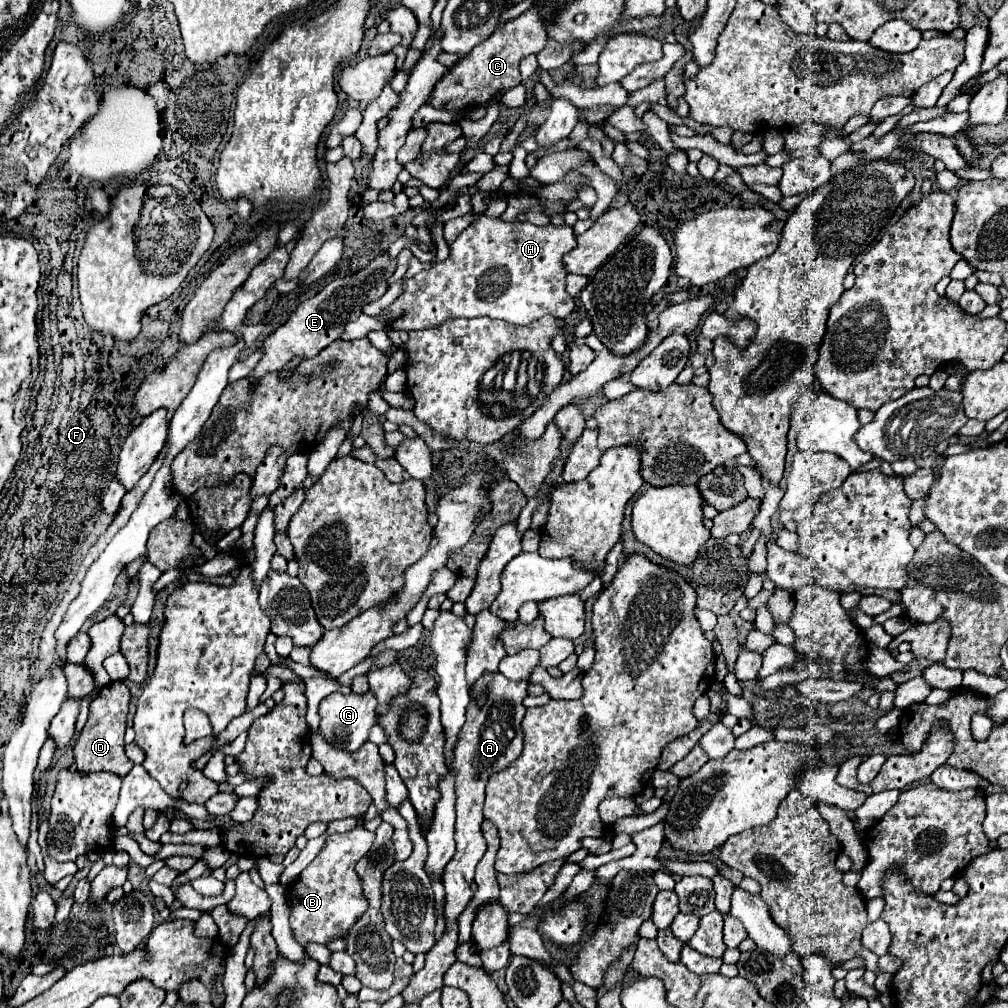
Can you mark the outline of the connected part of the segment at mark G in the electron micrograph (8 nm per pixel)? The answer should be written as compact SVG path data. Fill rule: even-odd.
M364 692L364 694L330 694L320 702L318 708L320 714L320 730L324 732L324 738L328 738L328 742L334 748L340 750L356 750L360 748L366 740L368 740L368 732L370 728L376 724L376 696L372 692Z

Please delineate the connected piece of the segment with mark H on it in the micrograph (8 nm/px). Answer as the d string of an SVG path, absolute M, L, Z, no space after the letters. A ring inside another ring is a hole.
M480 216L478 222L470 224L450 246L450 256L432 268L426 268L418 272L414 278L410 278L404 284L404 292L400 298L390 306L388 318L376 320L372 316L362 314L354 322L348 322L344 326L344 332L340 334L340 340L356 340L364 338L370 330L422 330L422 328L434 328L442 324L448 318L476 318L476 316L488 316L496 320L504 320L510 324L530 324L532 320L540 320L542 316L550 314L556 318L566 318L574 310L574 300L568 296L564 288L566 272L562 266L562 256L572 250L576 244L576 236L570 226L556 228L552 224L548 226L534 226L534 224L522 224L512 222L506 224L500 218L488 218Z

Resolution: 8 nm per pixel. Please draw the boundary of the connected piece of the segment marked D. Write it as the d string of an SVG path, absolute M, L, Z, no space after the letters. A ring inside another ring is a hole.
M110 682L106 684L100 694L90 704L90 716L86 726L82 728L76 744L74 744L74 764L78 772L112 772L116 776L126 776L134 766L124 752L124 730L126 730L126 716L128 716L130 692L124 682Z

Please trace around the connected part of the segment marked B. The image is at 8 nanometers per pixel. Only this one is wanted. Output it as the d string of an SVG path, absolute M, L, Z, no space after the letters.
M356 826L344 834L330 834L320 856L308 864L298 882L290 887L290 926L296 940L304 946L310 942L324 944L332 938L344 938L344 932L366 912L368 900L362 894L362 884L354 872L356 862L364 856L374 840L374 832Z

